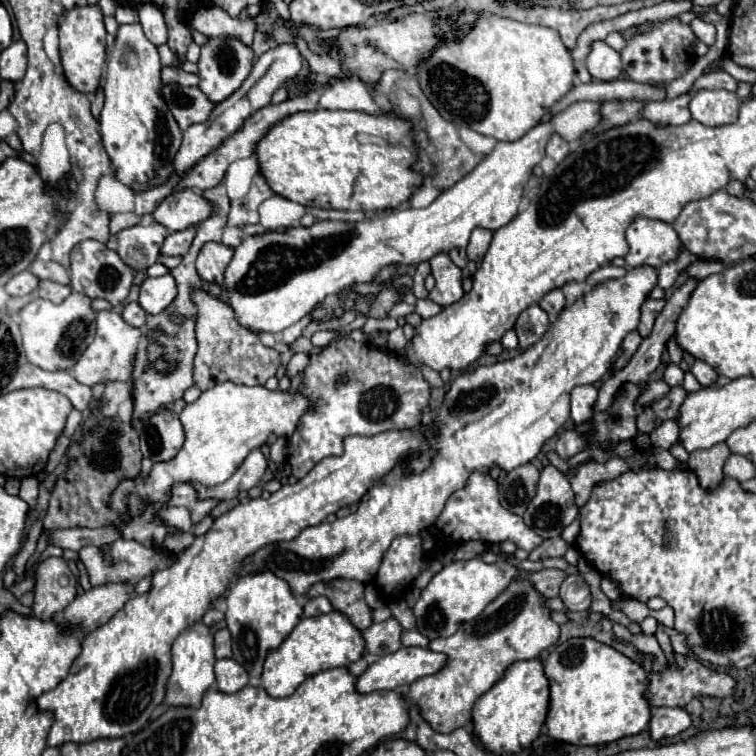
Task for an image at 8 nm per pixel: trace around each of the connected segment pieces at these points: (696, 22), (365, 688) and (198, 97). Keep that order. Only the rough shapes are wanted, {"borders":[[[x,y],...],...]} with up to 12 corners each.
{"borders":[[[700,18],[690,22],[693,33],[705,45],[713,45],[716,28]],[[401,647],[369,665],[357,691],[411,685],[435,675],[447,655]],[[165,83],[159,93],[183,131],[213,103],[199,87]]]}

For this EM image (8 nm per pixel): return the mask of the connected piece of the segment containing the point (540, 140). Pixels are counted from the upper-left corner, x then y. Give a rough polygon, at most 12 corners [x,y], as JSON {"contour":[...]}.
{"contour":[[577,101],[497,147],[429,207],[251,235],[225,271],[253,331],[281,333],[331,293],[499,229]]}

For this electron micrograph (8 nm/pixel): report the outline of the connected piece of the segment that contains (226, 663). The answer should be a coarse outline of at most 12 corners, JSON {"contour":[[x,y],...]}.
{"contour":[[235,659],[215,663],[217,689],[235,693],[249,673]]}

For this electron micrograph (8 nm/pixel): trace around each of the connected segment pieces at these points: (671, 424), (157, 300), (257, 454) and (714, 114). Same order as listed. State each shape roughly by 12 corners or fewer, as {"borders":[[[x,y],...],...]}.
{"borders":[[[665,421],[653,429],[651,443],[669,449],[677,441],[677,423]],[[171,273],[147,277],[139,305],[147,313],[161,313],[177,297]],[[253,449],[223,485],[195,483],[199,497],[233,499],[259,485],[267,459]],[[699,91],[691,103],[695,121],[707,127],[737,121],[735,93]]]}

